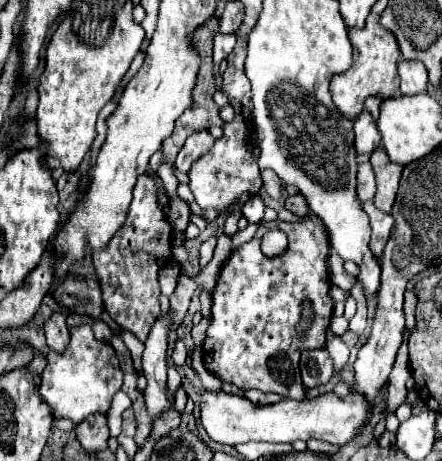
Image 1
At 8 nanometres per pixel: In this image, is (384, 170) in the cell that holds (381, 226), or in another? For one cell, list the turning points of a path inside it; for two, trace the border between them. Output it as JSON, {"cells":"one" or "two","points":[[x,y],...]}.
{"cells":"two","points":[[372,201],[374,201],[375,206],[379,208],[379,210],[382,210],[386,213],[392,213]]}

